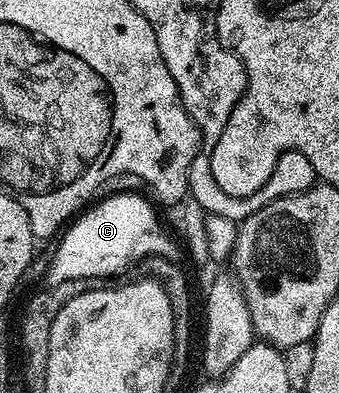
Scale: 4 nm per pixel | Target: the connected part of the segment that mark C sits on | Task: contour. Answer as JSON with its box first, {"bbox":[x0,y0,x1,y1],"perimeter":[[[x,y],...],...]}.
{"bbox":[45,193,182,287],"perimeter":[[[120,193],[106,198],[93,210],[87,208],[63,232],[63,239],[59,243],[46,271],[45,284],[49,287],[59,285],[68,280],[82,279],[110,279],[128,267],[132,268],[147,256],[161,255],[165,259],[179,260],[182,249],[179,242],[159,223],[158,217],[149,201],[134,193]]]}

